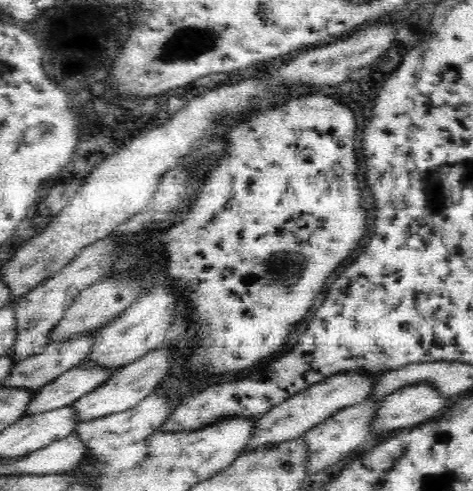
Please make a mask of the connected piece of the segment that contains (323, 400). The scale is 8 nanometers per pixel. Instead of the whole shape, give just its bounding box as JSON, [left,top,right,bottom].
[244,371,382,449]

